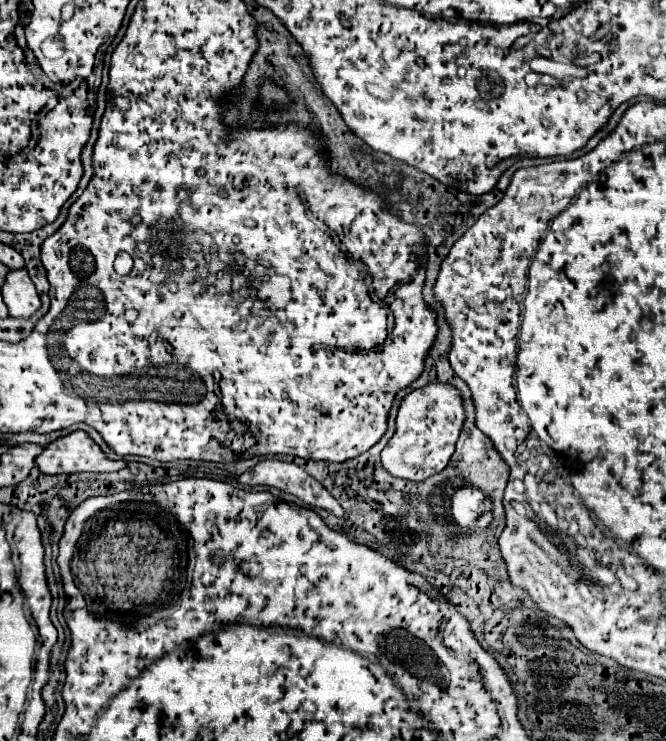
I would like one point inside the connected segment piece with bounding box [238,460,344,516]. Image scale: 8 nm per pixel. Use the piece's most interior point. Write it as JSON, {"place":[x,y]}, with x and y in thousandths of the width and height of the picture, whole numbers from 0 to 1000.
{"place":[428,642]}

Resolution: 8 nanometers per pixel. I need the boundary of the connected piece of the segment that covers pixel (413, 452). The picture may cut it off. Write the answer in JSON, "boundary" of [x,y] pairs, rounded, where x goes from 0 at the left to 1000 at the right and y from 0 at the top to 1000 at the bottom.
{"boundary":[[[646,516],[637,524],[619,526],[604,537],[595,561],[595,583],[571,613],[577,632],[589,642],[622,650],[658,640],[661,634],[670,632],[676,615],[682,613],[682,602],[691,588],[697,567],[700,567],[697,540],[691,534],[691,526],[682,524],[679,518]]]}

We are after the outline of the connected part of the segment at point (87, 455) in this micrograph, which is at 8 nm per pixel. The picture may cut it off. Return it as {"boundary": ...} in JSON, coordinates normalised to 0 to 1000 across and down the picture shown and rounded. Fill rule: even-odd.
{"boundary":[[[114,580],[90,588],[54,615],[54,629],[66,640],[111,640],[111,637],[174,637],[189,623],[168,623],[150,602],[126,583]]]}

